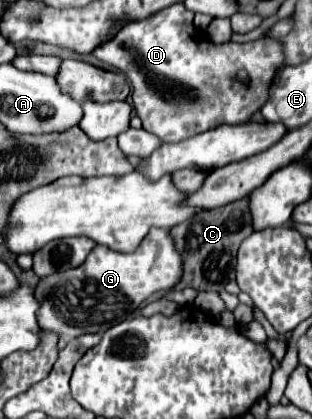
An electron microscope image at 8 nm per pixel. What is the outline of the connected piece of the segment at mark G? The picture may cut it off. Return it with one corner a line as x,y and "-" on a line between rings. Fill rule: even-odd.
152,229
132,253
118,253
96,245
90,257
76,269
42,277
36,285
40,303
38,323
60,337
74,339
84,333
104,333
116,321
132,313
154,293
166,293
182,279
182,255
174,249
174,239
166,229

